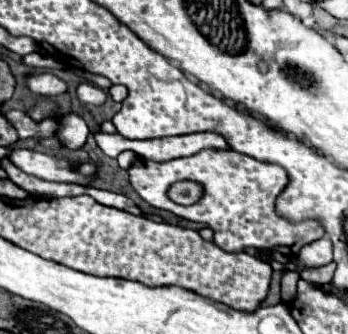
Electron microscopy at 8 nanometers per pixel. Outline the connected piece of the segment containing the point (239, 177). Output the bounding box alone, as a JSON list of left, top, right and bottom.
[127,149,324,257]

